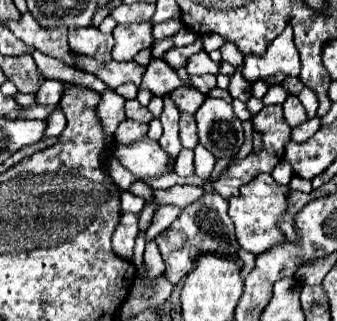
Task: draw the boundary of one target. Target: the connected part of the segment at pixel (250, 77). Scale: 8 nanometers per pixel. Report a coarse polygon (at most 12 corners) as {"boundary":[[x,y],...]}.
{"boundary":[[287,28],[263,56],[244,57],[243,77],[251,83],[283,72],[299,76],[301,62]]}

